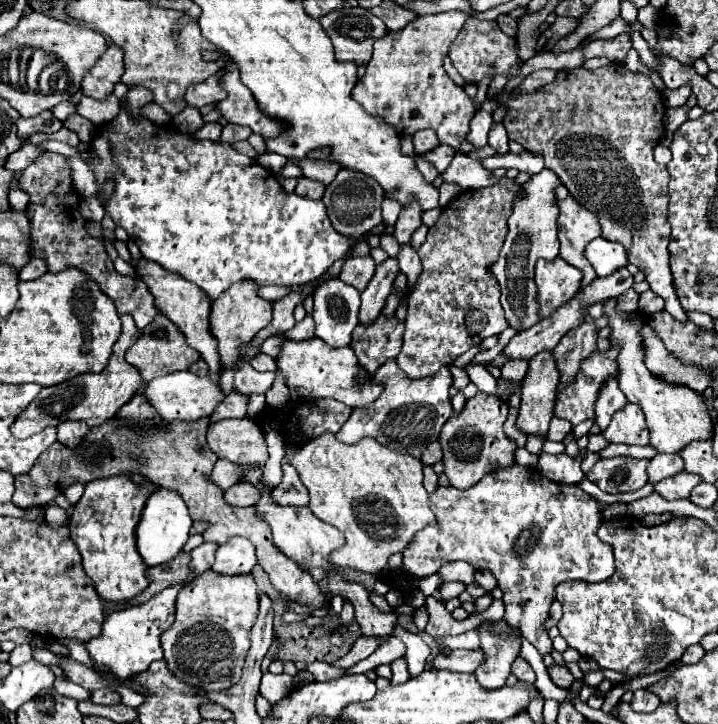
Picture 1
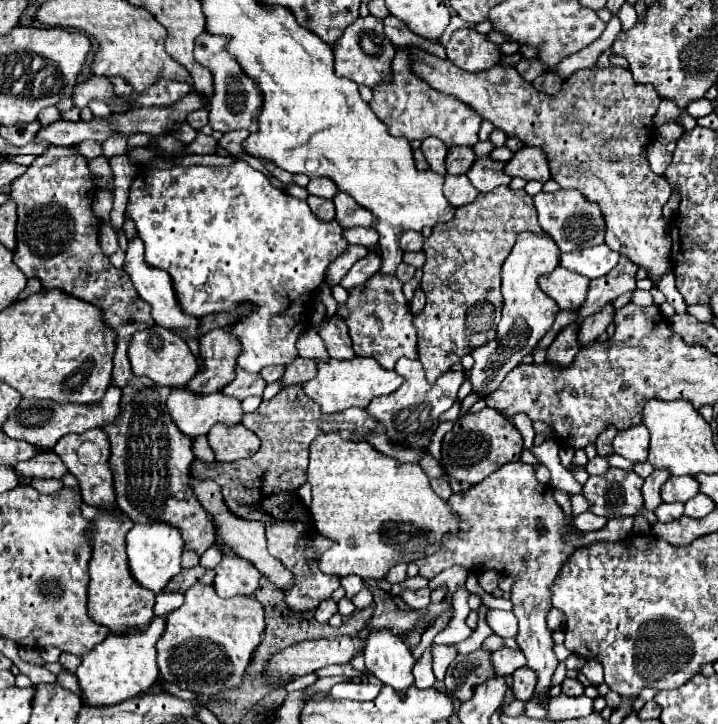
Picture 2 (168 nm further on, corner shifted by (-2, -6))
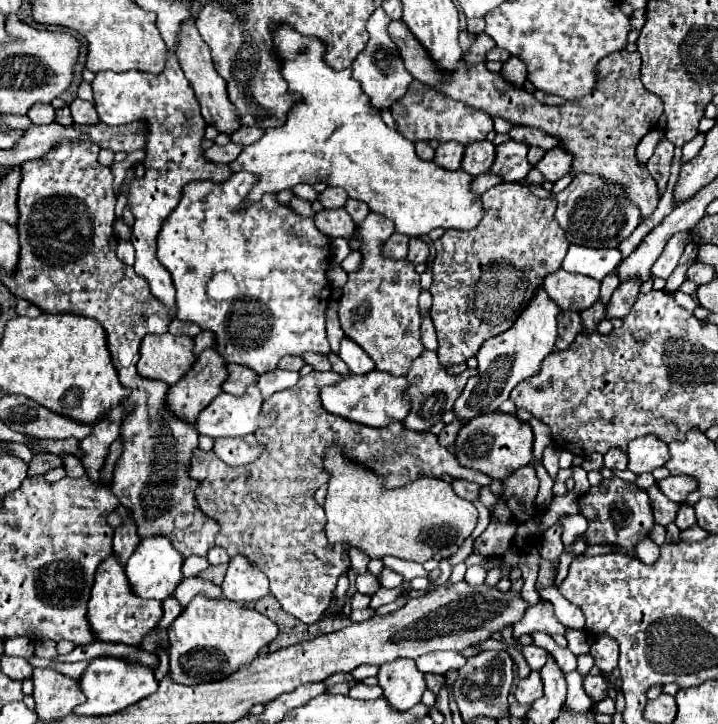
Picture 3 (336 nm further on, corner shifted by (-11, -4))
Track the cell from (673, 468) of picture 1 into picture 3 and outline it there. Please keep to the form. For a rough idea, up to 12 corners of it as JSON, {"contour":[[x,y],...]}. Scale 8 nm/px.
{"contour":[[657,484],[647,490],[655,522],[673,522],[679,504],[659,490]]}

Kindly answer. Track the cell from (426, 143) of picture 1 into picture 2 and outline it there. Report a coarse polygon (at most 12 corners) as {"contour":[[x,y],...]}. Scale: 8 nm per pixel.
{"contour":[[438,138],[422,140],[430,170],[444,176],[448,146]]}

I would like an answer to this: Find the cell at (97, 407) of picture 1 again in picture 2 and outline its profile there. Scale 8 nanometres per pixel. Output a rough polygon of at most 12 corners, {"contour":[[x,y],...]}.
{"contour":[[122,392],[94,406],[22,400],[2,430],[52,448],[66,434],[112,422]]}

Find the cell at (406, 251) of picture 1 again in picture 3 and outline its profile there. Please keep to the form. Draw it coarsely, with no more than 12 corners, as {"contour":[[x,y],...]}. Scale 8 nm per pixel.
{"contour":[[429,314],[421,316],[421,340],[427,350],[437,350]]}

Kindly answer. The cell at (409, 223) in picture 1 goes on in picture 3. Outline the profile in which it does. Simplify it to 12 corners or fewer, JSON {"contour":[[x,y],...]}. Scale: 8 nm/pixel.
{"contour":[[411,238],[407,260],[427,262],[429,246],[421,238]]}

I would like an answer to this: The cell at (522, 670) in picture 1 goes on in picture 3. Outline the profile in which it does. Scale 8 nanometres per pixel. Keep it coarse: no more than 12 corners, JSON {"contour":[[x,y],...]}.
{"contour":[[531,672],[515,686],[519,704],[531,704],[543,696],[539,672]]}

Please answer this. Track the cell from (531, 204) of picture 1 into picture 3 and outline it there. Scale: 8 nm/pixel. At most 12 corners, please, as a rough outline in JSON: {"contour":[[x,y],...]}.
{"contour":[[539,286],[477,352],[455,416],[491,414],[555,350],[559,304]]}

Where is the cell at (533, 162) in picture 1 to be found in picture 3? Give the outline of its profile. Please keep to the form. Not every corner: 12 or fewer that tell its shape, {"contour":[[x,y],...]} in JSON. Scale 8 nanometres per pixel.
{"contour":[[563,148],[547,150],[533,166],[545,180],[569,174],[573,156]]}

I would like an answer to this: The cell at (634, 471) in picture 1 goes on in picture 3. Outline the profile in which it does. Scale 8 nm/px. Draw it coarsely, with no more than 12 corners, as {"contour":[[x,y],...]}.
{"contour":[[621,478],[579,498],[589,544],[635,544],[655,524],[647,492]]}

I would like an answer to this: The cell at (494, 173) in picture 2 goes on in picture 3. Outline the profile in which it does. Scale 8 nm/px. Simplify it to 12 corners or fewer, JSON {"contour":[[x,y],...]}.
{"contour":[[527,144],[497,146],[489,172],[503,182],[521,182],[531,164]]}

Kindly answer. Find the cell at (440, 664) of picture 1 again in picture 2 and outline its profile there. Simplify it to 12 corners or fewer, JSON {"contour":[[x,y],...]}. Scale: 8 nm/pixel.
{"contour":[[502,648],[492,654],[500,676],[510,676],[526,666],[518,648]]}

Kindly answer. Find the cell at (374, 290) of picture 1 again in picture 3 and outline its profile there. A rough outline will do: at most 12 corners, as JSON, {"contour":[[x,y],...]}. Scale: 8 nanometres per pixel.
{"contour":[[271,24],[289,92],[249,200],[325,182],[397,234],[471,230],[473,176],[421,162],[327,46]]}

